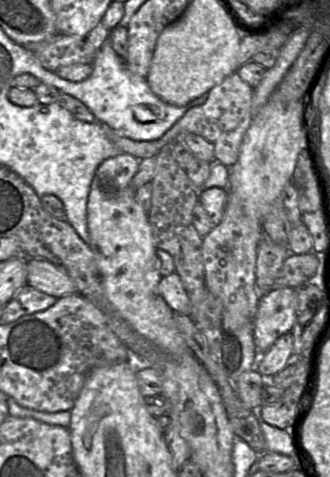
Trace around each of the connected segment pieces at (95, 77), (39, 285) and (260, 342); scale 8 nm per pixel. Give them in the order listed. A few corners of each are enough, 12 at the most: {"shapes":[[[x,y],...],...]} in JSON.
{"shapes":[[[109,38],[87,79],[53,87],[135,141],[162,137],[184,106],[131,73]],[[27,258],[27,285],[60,298],[77,287],[60,266]],[[294,287],[262,294],[253,321],[257,353],[291,332]]]}

